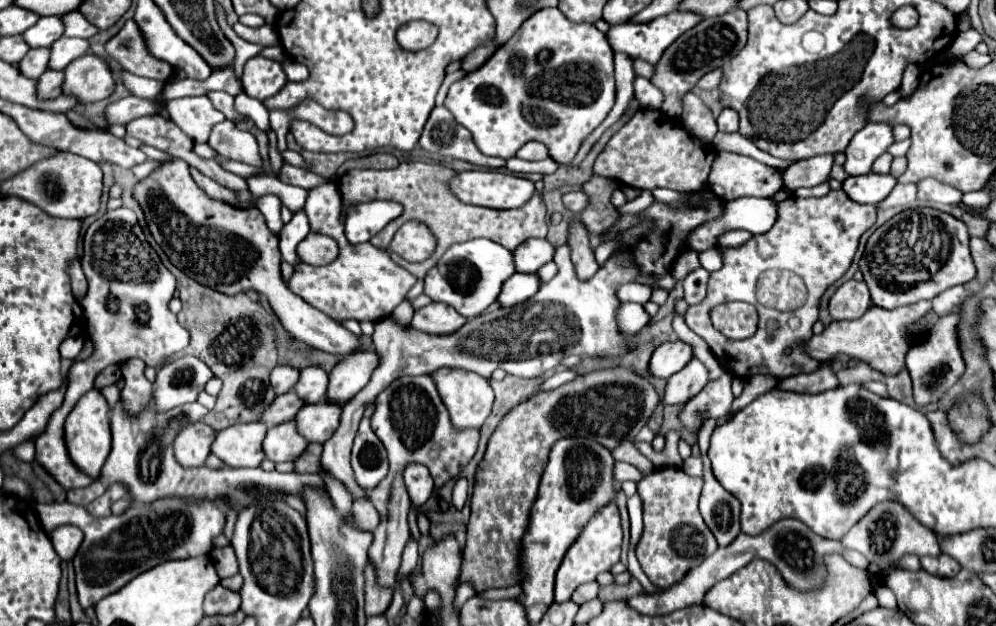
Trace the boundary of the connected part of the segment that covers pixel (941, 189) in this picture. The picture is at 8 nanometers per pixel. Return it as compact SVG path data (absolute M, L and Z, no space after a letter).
M924 179L918 185L918 199L920 201L932 201L932 203L950 203L956 205L962 197L962 193L950 185L944 185L936 179Z

